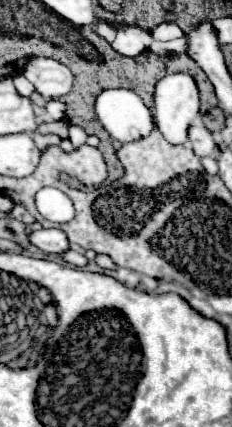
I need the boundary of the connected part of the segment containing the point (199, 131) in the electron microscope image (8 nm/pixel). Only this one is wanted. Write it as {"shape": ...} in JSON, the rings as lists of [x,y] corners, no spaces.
{"shape":[[[196,125],[196,127],[190,127],[188,131],[188,139],[192,143],[192,149],[198,157],[208,157],[214,153],[214,139],[212,139],[212,133],[204,127],[204,125]]]}

